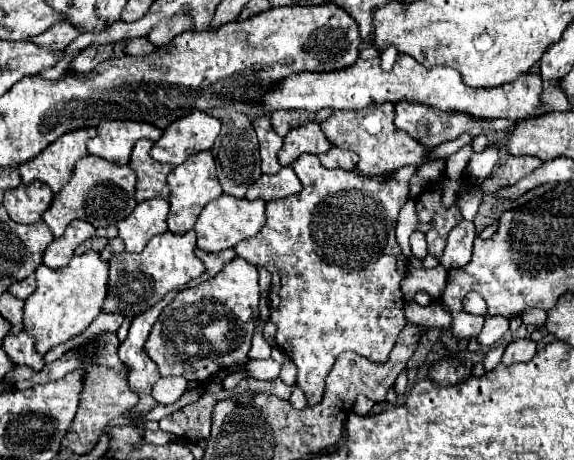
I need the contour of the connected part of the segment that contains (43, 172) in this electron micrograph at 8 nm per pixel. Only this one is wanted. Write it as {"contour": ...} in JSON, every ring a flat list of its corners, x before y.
{"contour":[[85,127,81,131,71,131,69,135,61,135,57,139,57,143,51,143,49,147,45,147,45,151,41,151,41,155,29,159,29,163,23,163,19,165,19,173,21,173,21,179,25,183,31,183,31,181,43,181,45,185,49,185,55,193,61,191,65,187,65,183,69,181,71,177,71,171,73,171,73,165,87,153,87,147,85,147,85,141,89,137,95,135,95,127]]}

